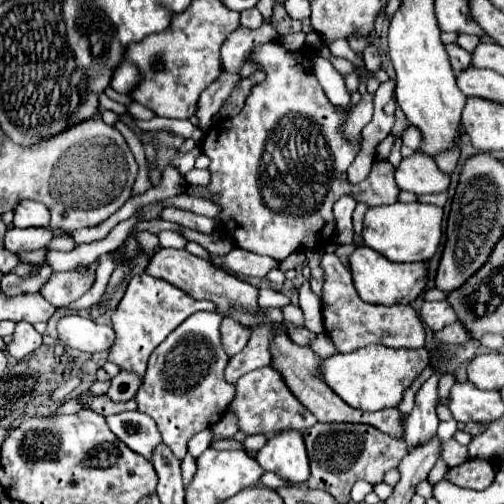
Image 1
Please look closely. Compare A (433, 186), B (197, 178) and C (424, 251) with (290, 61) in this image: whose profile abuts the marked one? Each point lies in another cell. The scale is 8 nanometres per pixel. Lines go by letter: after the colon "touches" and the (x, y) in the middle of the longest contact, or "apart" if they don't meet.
A: touches (395, 180)
B: touches (210, 179)
C: touches (383, 204)

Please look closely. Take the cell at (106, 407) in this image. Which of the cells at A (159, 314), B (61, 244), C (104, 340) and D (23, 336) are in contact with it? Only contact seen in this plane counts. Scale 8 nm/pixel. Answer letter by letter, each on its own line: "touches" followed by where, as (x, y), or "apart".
A: apart
B: apart
C: apart
D: apart

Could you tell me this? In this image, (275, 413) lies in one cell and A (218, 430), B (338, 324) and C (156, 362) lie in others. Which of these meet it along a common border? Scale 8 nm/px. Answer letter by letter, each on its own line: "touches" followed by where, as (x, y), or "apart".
A: touches (233, 417)
B: apart
C: touches (232, 397)

